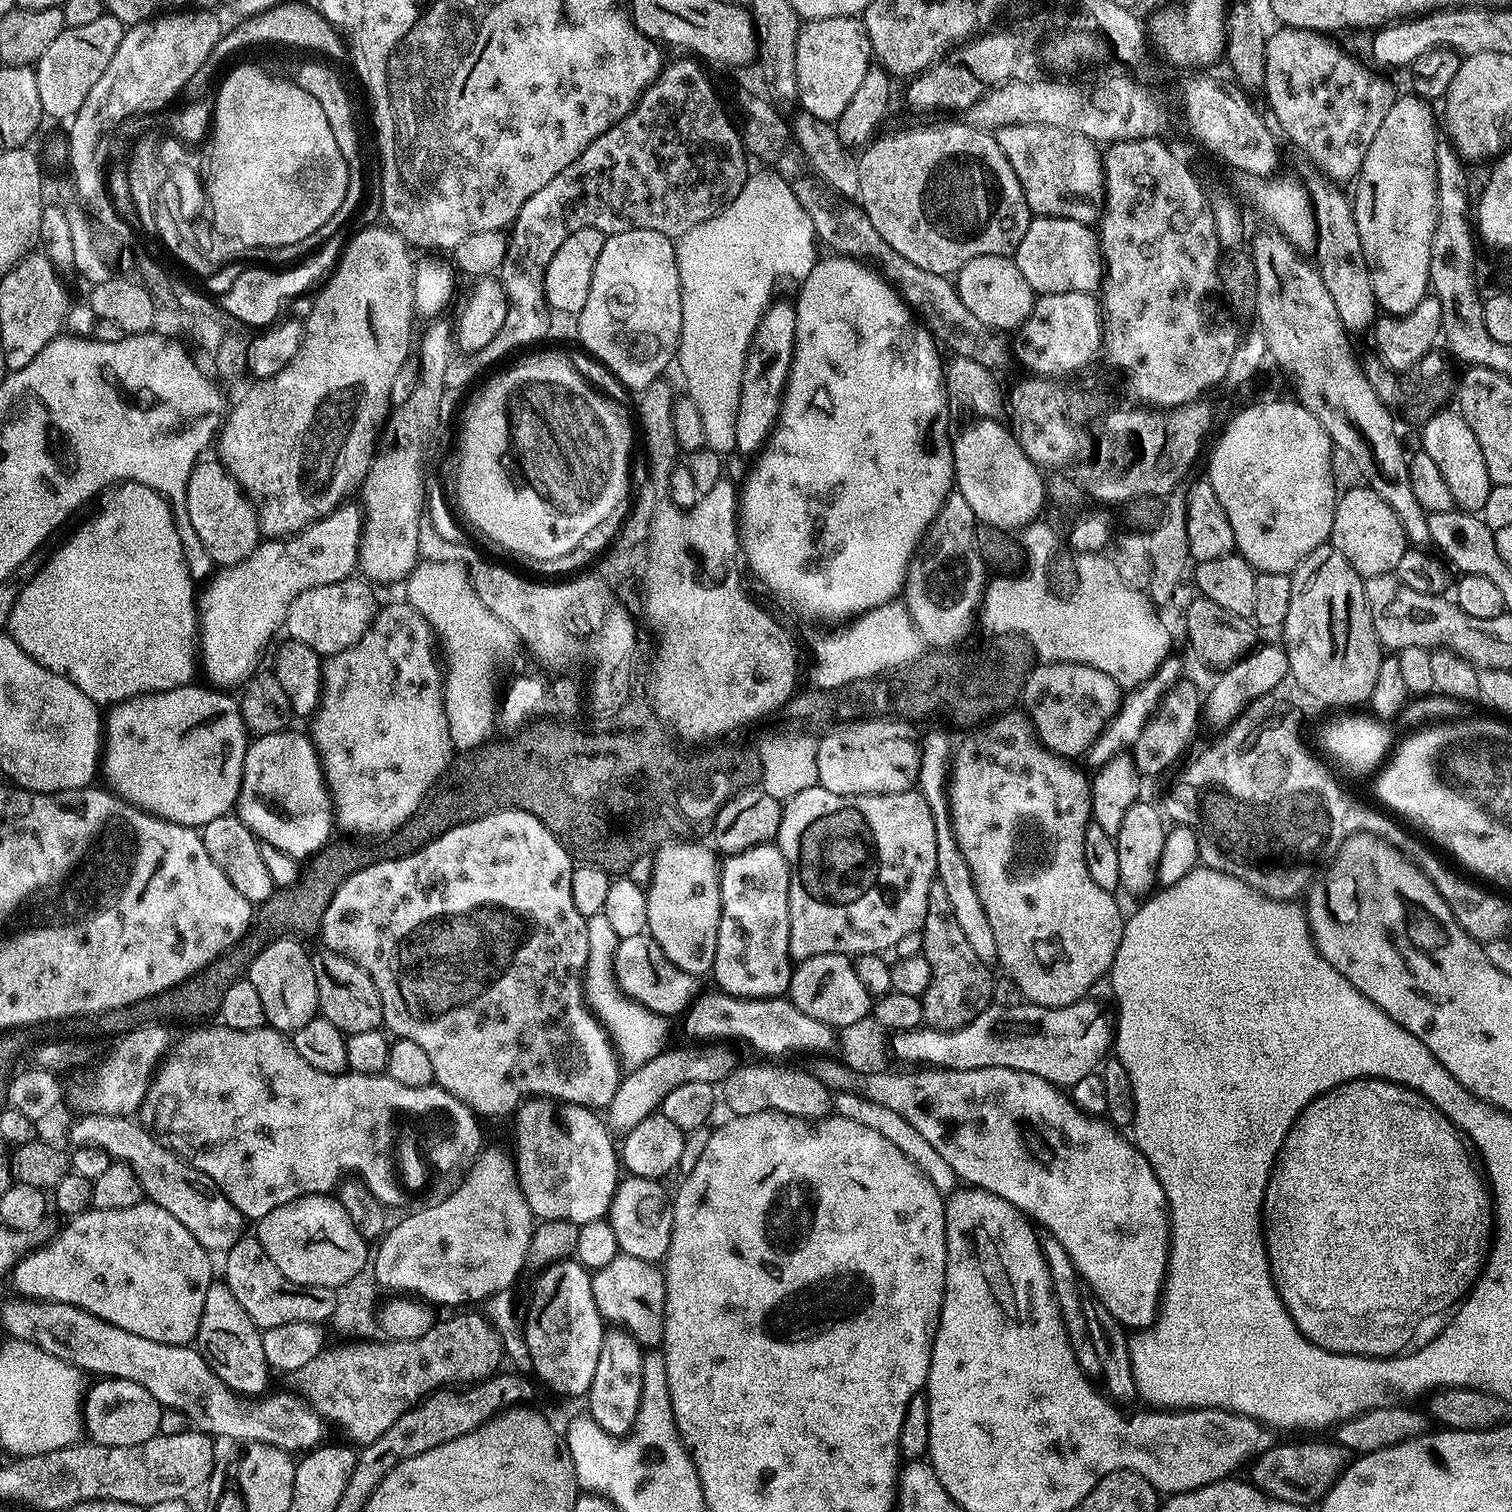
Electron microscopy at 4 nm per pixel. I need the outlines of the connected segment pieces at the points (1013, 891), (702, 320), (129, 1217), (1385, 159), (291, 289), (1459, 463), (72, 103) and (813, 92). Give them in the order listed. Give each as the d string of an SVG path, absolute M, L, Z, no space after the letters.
M1009 710L1007 712L1002 712L998 716L993 716L991 720L979 725L975 730L969 731L968 736L960 745L955 745L954 751L950 756L950 775L946 781L946 799L948 801L948 815L952 822L952 837L956 840L956 845L958 850L962 854L962 858L966 863L968 863L969 874L972 876L973 886L977 890L978 898L982 904L982 910L986 912L986 918L990 920L990 930L994 930L994 942L998 942L998 958L1000 959L999 967L1001 969L1005 968L1008 971L1008 976L1013 980L1014 983L1020 987L1020 992L1025 1001L1030 1004L1037 1005L1042 1008L1065 1008L1071 1004L1075 1004L1076 1001L1085 999L1089 995L1088 992L1100 979L1107 977L1109 975L1112 963L1116 957L1116 951L1120 945L1120 939L1124 933L1124 921L1125 917L1120 916L1120 908L1116 905L1116 896L1113 893L1102 890L1102 886L1097 886L1094 883L1094 878L1090 878L1090 870L1086 870L1086 858L1084 857L1083 850L1083 840L1084 832L1088 827L1090 821L1092 820L1092 785L1090 783L1089 777L1083 776L1078 769L1075 768L1073 761L1071 759L1060 756L1056 752L1052 752L1051 749L1047 748L1043 742L1040 741L1040 737L1036 734L1036 729L1032 727L1031 720L1028 719L1027 715L1020 710Z
M749 175L742 190L728 204L723 205L716 215L701 224L692 224L679 237L676 244L676 261L680 275L682 294L682 330L678 364L684 375L687 396L698 406L702 416L704 443L721 454L735 453L736 411L740 405L740 383L748 343L760 315L768 306L773 295L772 286L776 275L803 278L818 262L817 235L807 209L793 193L793 187L781 175Z
M141 1202L122 1210L102 1210L101 1208L89 1207L88 1211L79 1212L77 1216L71 1217L66 1224L68 1225L45 1248L40 1248L37 1252L35 1250L29 1251L17 1259L16 1266L10 1273L10 1281L12 1280L13 1286L18 1290L16 1292L21 1297L28 1297L30 1300L73 1304L74 1307L78 1307L82 1311L91 1312L98 1319L121 1327L122 1330L129 1331L130 1334L153 1339L154 1342L191 1345L195 1341L198 1334L198 1322L202 1322L202 1306L206 1306L206 1290L214 1282L214 1276L212 1276L213 1257L198 1243L194 1234L190 1234L190 1230L186 1230L186 1226L182 1226L182 1222L178 1222L178 1218L174 1218L174 1214L170 1214L170 1210L162 1210L162 1206L151 1202Z
M1404 94L1397 95L1395 102L1390 106L1390 110L1386 113L1386 118L1382 118L1382 126L1378 126L1378 134L1374 134L1374 142L1370 142L1370 150L1366 150L1366 158L1362 162L1362 166L1360 167L1360 175L1356 177L1354 181L1354 187L1356 187L1356 200L1354 198L1354 211L1356 217L1356 224L1358 230L1358 236L1361 239L1362 250L1364 251L1365 258L1367 260L1367 266L1371 271L1372 275L1372 286L1373 292L1376 295L1377 305L1387 315L1390 316L1398 316L1402 317L1407 314L1410 310L1414 308L1418 304L1418 302L1424 300L1425 296L1429 295L1430 285L1428 282L1428 271L1430 270L1430 242L1434 238L1434 230L1436 229L1436 146L1438 143L1438 137L1436 137L1436 120L1438 124L1438 116L1432 113L1433 105L1429 103L1429 101L1424 100L1423 97L1415 95L1415 94L1407 94L1408 96L1404 96Z
M332 236L321 248L314 249L301 264L296 264L285 272L271 272L268 268L248 268L233 278L232 285L225 290L220 304L226 315L249 324L255 330L267 329L289 302L311 293L335 269L341 255L342 240L340 244L339 238Z
M1441 410L1422 425L1422 432L1422 450L1434 460L1434 466L1438 466L1438 474L1442 474L1446 490L1450 490L1453 505L1479 514L1482 506L1486 506L1486 494L1490 494L1493 482L1486 470L1486 458L1482 458L1482 446L1478 446L1478 438L1474 438L1474 430L1470 430L1459 411Z
M106 14L102 18L97 18L95 22L88 23L87 26L65 28L62 34L58 34L58 38L54 38L54 42L50 42L50 50L46 50L46 54L42 54L42 58L34 65L38 82L38 98L42 98L42 110L45 117L53 116L56 120L65 119L64 121L67 121L75 116L77 110L82 106L82 102L86 102L86 94L90 94L94 82L98 82L98 78L102 78L106 66L110 66L110 58L114 58L125 31L125 24L118 22L118 18Z
M859 15L807 21L796 38L796 96L800 100L799 107L810 113L816 121L834 122L842 110L846 110L850 98L854 98L854 90L858 90L873 60L868 31Z

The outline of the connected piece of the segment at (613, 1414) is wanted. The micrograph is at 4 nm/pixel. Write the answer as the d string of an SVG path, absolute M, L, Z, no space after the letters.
M612 1326L605 1331L602 1354L598 1354L598 1367L594 1369L594 1382L590 1382L586 1397L586 1412L598 1426L616 1436L629 1431L632 1420L640 1409L644 1353L642 1345L623 1327Z

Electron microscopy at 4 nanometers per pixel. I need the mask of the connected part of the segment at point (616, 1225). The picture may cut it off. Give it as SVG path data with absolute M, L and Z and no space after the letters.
M625 1175L616 1185L608 1215L608 1224L614 1230L620 1252L625 1256L660 1262L668 1255L672 1241L672 1204L670 1196L664 1193L660 1180L641 1176Z

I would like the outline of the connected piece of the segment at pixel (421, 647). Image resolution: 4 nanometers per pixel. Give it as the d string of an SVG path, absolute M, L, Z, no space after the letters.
M407 602L388 604L385 608L383 605L379 609L378 618L373 620L371 628L357 644L342 650L338 654L327 657L323 661L320 678L322 681L320 703L310 720L310 723L312 723L310 739L315 745L316 755L320 757L324 783L328 787L328 795L331 797L331 804L334 809L335 827L339 830L341 828L344 832L353 832L356 836L384 836L387 832L399 833L404 825L420 812L422 805L429 799L428 791L435 786L436 779L447 768L449 771L450 765L454 760L454 755L452 756L454 747L450 730L448 729L446 710L444 709L442 668L438 663L437 653L434 651L434 633L432 628Z

